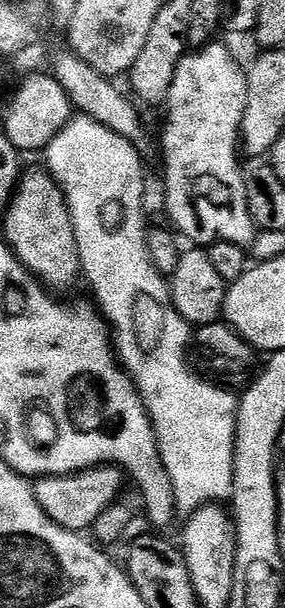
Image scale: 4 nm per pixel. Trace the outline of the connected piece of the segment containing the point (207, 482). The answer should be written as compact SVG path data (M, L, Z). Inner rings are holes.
M75 116L47 145L45 157L46 169L67 197L82 277L85 282L87 278L95 293L94 301L107 319L113 335L113 349L123 369L134 378L136 388L143 395L143 403L147 405L161 460L173 484L173 510L180 514L180 519L186 520L202 506L226 503L233 488L237 398L231 395L230 389L212 384L189 365L193 327L178 314L168 279L160 274L149 256L149 222L143 219L143 162L139 159L142 158L140 151L105 124L97 124L97 120L86 116Z

